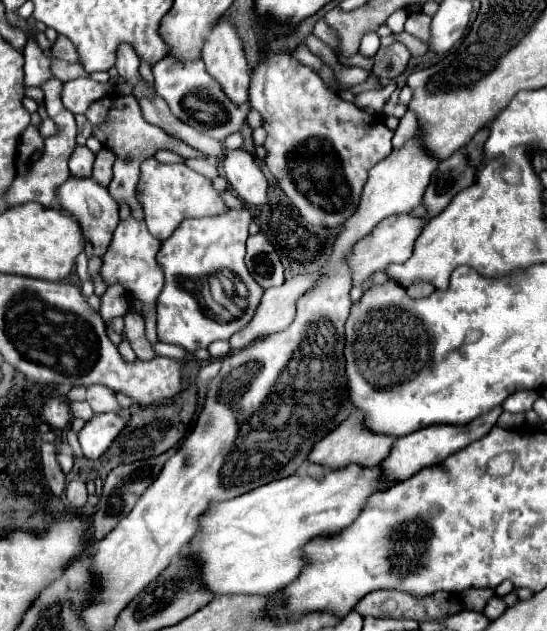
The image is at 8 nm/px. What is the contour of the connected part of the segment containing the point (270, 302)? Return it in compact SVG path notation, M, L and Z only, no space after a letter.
M318 270L318 272L306 272L306 274L298 274L298 276L294 276L292 280L286 280L282 286L276 286L276 288L268 288L268 290L264 290L264 296L262 296L262 300L260 300L260 306L256 308L256 314L254 314L252 322L250 322L244 330L236 332L236 334L230 338L230 346L232 346L232 350L240 350L240 348L248 346L250 342L254 342L254 340L258 340L258 338L262 338L262 336L266 336L266 334L280 332L280 330L284 330L284 328L288 328L290 322L294 320L298 298L304 296L306 290L310 290L316 282L320 282L322 276L324 276L322 270Z

